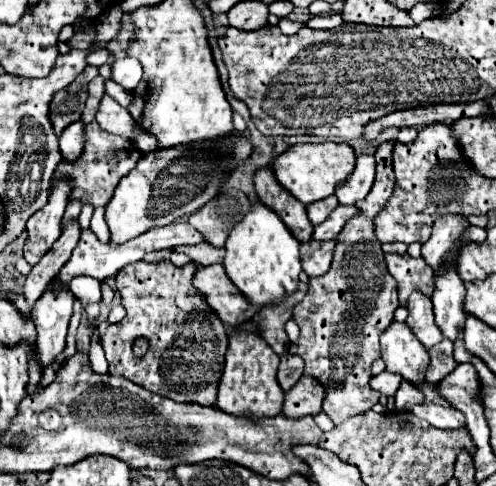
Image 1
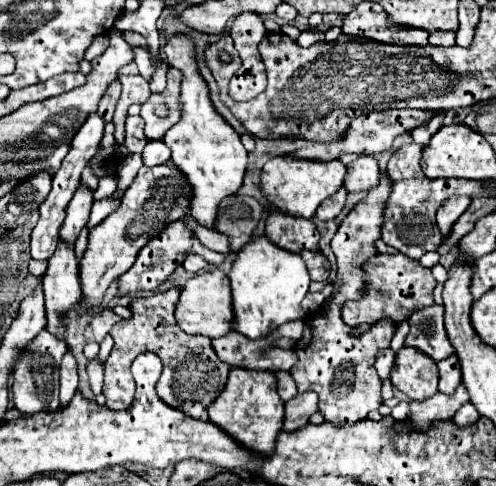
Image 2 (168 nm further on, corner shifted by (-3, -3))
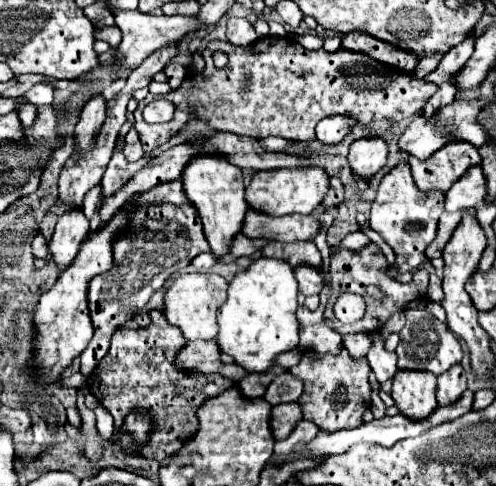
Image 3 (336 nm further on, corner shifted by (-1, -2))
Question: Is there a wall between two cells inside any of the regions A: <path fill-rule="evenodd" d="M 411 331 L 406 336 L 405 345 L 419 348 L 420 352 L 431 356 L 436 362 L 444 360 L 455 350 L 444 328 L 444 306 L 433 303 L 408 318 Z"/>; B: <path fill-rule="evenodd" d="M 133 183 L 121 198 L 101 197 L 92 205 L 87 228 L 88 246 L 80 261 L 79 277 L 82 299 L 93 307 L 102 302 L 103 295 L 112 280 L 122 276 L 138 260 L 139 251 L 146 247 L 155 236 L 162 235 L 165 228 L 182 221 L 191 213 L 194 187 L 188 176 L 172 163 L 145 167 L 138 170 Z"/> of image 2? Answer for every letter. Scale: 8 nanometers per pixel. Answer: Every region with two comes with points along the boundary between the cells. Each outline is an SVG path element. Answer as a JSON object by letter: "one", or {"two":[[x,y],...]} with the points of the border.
{"A":"one","B":{"two":[[119,198],[116,208],[89,231]]}}

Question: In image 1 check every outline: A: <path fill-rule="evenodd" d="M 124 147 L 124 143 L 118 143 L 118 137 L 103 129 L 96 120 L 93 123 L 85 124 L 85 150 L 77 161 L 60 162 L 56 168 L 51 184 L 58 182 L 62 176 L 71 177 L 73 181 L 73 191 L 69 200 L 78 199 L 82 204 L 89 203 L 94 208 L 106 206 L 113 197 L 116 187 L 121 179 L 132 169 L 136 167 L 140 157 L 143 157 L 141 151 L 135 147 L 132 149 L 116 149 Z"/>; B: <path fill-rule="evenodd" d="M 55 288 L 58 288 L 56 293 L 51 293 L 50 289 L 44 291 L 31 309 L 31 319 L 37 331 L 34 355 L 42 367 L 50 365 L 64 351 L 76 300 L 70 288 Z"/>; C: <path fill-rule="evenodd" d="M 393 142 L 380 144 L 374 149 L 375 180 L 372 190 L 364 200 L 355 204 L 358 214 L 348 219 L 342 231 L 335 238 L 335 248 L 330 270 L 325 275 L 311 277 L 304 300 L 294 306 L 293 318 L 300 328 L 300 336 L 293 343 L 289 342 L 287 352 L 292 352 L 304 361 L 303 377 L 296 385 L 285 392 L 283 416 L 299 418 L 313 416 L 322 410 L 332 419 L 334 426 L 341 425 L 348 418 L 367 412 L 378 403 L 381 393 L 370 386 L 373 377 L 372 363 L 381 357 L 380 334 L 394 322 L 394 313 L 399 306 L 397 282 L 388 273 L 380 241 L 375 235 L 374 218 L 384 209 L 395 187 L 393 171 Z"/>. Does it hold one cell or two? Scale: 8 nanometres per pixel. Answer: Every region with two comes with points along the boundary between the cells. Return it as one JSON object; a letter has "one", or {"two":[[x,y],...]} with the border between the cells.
{"A":"one","B":"one","C":{"two":[[303,376],[311,376],[323,388],[324,395],[320,405],[321,409]]}}

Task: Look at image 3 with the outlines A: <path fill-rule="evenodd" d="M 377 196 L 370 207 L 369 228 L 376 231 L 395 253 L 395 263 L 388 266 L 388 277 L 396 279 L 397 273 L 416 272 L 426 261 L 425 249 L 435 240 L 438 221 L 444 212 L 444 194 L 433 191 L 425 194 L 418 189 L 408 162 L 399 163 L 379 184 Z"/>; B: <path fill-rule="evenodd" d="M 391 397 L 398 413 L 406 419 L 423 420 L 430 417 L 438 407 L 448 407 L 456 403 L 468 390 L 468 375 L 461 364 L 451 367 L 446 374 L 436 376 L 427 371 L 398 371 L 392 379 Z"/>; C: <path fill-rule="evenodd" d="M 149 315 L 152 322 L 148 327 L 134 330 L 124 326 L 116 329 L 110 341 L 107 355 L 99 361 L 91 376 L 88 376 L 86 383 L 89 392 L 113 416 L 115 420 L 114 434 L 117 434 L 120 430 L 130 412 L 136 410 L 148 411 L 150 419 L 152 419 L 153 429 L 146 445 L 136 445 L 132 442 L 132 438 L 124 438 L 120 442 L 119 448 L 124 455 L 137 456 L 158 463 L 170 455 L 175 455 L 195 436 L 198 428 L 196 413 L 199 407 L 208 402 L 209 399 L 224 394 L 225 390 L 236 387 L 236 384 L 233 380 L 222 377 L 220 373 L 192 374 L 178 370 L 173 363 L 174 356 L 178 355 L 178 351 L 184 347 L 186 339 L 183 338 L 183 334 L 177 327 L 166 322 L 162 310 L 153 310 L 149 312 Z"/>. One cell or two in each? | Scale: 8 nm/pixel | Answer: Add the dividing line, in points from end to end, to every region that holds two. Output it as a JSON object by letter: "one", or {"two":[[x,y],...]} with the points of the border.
{"A":"one","B":{"two":[[438,376],[435,392],[438,406]]},"C":"one"}

